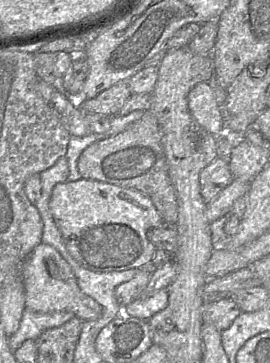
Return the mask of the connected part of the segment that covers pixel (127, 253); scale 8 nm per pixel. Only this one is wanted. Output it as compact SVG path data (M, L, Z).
M81 178L56 184L49 208L67 251L85 268L95 272L115 272L150 267L157 248L147 238L147 232L160 225L163 219L144 193Z

